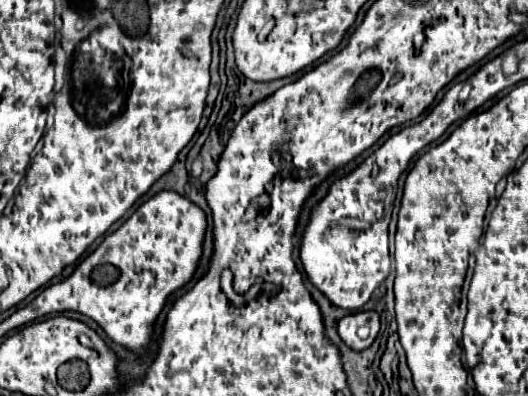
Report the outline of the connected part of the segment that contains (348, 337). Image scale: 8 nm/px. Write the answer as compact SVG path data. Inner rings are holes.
M366 310L366 312L356 312L356 314L348 314L338 322L338 334L340 338L352 348L352 350L364 350L372 344L372 340L376 338L380 330L380 316L376 316L376 312ZM368 324L368 336L360 338L358 330L362 326Z

